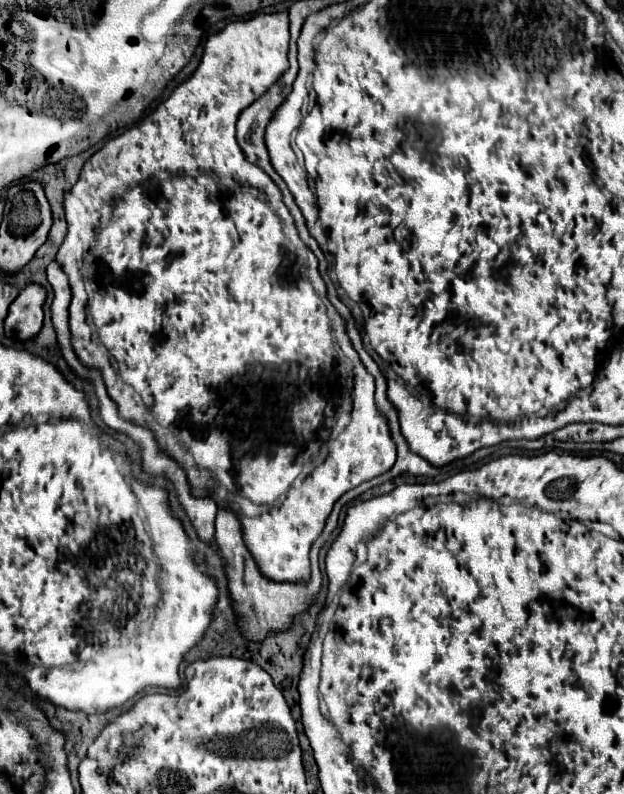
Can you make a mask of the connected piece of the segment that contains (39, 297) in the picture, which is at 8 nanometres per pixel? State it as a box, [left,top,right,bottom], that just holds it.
[4,283,46,339]

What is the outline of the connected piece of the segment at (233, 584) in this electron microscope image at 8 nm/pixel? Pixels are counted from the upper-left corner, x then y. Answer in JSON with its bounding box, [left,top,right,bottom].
[216,501,342,641]

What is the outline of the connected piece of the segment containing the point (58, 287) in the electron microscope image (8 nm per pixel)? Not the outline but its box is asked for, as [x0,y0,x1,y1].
[46,261,72,333]

